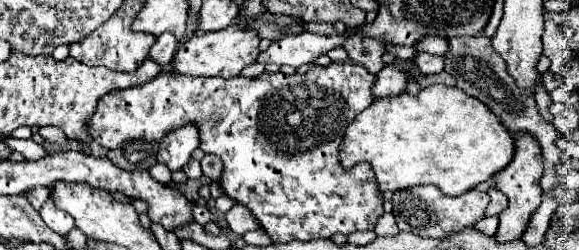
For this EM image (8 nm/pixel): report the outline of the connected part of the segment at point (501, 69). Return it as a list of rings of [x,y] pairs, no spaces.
[[[484,34],[480,36],[460,36],[460,38],[448,38],[450,50],[444,54],[444,70],[456,78],[456,88],[464,90],[472,98],[478,98],[484,102],[500,120],[502,124],[512,132],[530,132],[542,148],[542,156],[548,164],[558,168],[562,164],[562,150],[554,144],[556,140],[556,128],[554,124],[548,124],[542,120],[542,116],[536,110],[536,104],[532,96],[520,94],[518,86],[514,86],[510,74],[506,72],[506,62],[492,50],[490,38]]]

